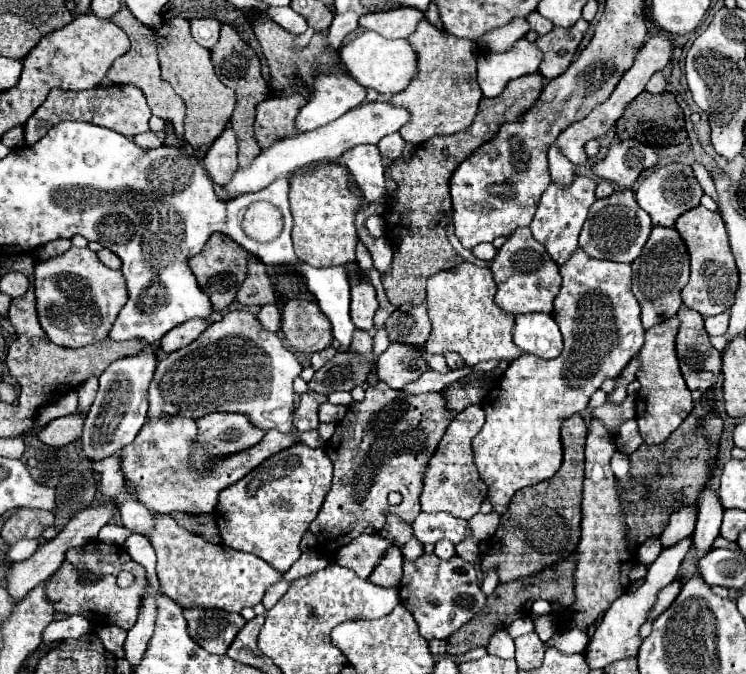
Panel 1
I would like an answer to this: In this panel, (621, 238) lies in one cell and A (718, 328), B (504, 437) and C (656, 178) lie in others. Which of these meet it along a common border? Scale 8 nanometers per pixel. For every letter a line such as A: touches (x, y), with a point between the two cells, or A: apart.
A: apart
B: touches (602, 258)
C: touches (644, 211)

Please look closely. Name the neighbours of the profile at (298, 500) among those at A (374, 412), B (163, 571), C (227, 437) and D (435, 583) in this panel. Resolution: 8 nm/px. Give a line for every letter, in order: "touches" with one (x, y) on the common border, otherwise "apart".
A: touches (329, 487)
B: touches (254, 555)
C: apart
D: apart

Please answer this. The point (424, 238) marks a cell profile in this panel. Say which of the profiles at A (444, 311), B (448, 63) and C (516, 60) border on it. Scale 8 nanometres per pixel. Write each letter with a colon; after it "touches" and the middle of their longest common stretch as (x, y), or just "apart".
A: touches (427, 279)
B: touches (455, 132)
C: touches (508, 82)

